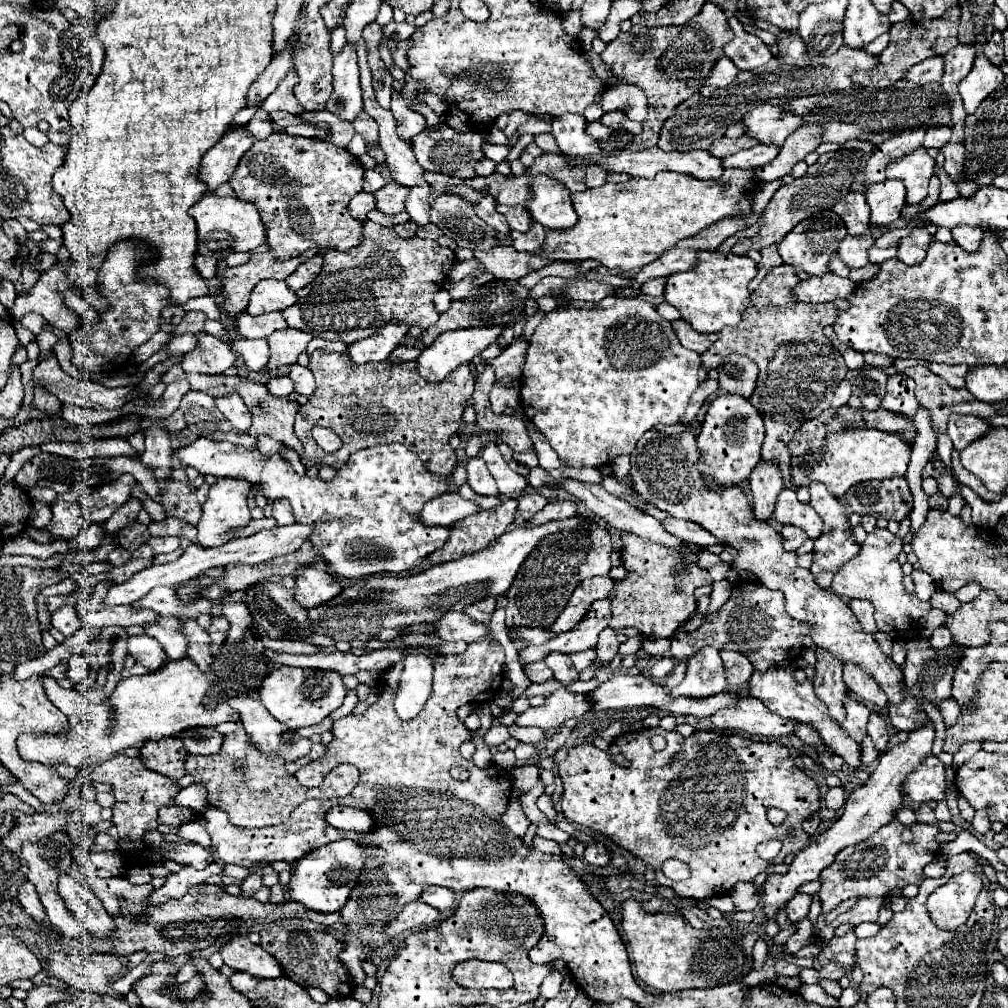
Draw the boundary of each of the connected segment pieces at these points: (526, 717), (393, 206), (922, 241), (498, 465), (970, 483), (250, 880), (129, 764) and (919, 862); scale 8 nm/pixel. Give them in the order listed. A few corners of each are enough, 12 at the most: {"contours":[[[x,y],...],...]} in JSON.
{"contours":[[[565,687],[539,707],[517,715],[515,725],[559,729],[587,713],[585,695]],[[389,181],[375,191],[377,209],[405,211],[409,189]],[[915,229],[899,241],[897,257],[905,265],[925,259],[933,235]],[[493,441],[483,447],[491,475],[501,495],[513,497],[527,487],[509,469]],[[959,451],[951,453],[957,479],[971,487],[979,497],[993,501],[999,495],[989,493],[985,485],[969,473],[961,461]],[[261,873],[249,875],[241,883],[241,895],[253,897],[263,885]],[[115,755],[91,773],[111,783],[113,825],[137,845],[157,829],[177,781]],[[891,821],[821,871],[823,913],[849,897],[841,923],[877,921],[893,887],[919,885],[937,855],[937,827]]]}

